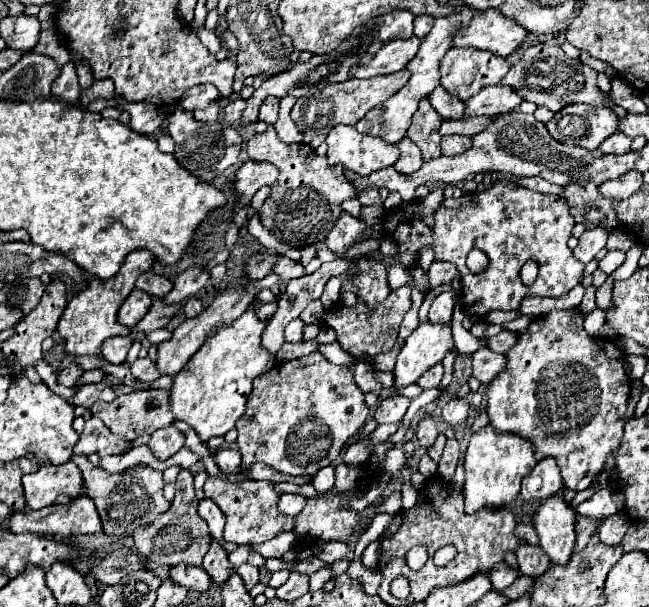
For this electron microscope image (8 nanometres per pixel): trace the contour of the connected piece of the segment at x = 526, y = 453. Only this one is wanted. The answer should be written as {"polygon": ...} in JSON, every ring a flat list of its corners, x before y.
{"polygon":[[491,425,473,433,465,451,465,513,471,515,487,507,507,507,513,499,517,499,521,479,533,469,533,465,537,465,537,459,533,457,533,445,529,445,529,441,511,433,495,433]]}

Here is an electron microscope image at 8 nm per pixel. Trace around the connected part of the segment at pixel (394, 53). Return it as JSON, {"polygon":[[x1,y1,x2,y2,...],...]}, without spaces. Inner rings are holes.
{"polygon":[[413,35,411,39,389,41,389,45,379,49,379,53,371,59,371,65,357,69,355,77,367,79,375,75,387,75,387,73,401,71,415,57,419,45,421,45,421,39,417,35]]}

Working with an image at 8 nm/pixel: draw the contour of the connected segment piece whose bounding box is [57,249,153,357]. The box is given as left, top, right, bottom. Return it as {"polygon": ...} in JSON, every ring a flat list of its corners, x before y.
{"polygon":[[131,251,121,269,117,271,115,277,111,277,109,281,99,281,97,277,93,277,89,281,89,285,77,293,69,305,65,307,57,331,63,335,65,339,65,353,73,355,73,357,81,357,81,355,97,355,101,351,101,343,111,337,111,335,121,335,121,337,130,337,136,340,137,333,131,327,125,327,117,321,117,311,123,305,123,301,129,297,129,293,135,287,135,281,139,277,139,273,147,271,153,263,153,255,149,251]]}

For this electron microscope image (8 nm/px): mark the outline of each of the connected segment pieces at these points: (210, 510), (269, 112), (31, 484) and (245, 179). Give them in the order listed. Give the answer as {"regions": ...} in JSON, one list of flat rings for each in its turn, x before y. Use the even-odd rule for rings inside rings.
{"regions":[[[209,499,199,501,199,515,201,515,201,517,207,521,211,537,213,537,217,543,219,543,219,541,227,543,227,541,223,539,226,517,221,509,215,505,215,501,209,501]],[[267,97,263,103,261,103,261,109,259,109,259,119,273,125,277,121,277,111,279,111,279,99,277,97]],[[73,461,57,467,45,463,39,467,39,471,23,475,25,505,29,509,47,507,63,493,71,497,79,497,81,487,83,487,83,477]],[[245,161,235,173,235,191,241,203,249,203,255,191,263,185,273,185,279,177,279,169,267,161]]]}

